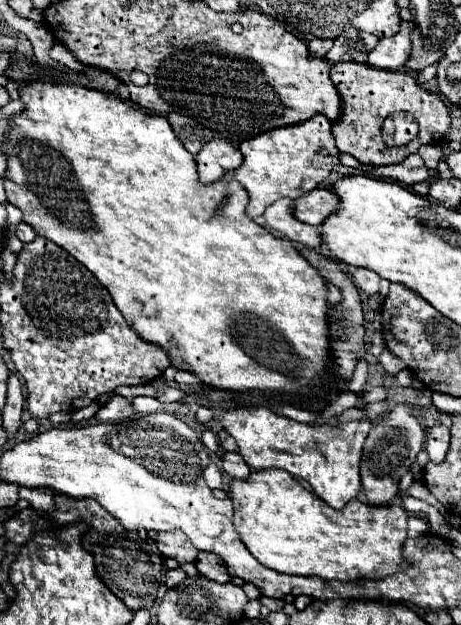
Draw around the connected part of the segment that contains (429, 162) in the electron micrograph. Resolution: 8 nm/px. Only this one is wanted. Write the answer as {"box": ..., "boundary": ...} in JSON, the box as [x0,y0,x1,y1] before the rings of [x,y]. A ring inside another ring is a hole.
{"box":[419,143,445,169],"boundary":[[[437,143],[435,145],[421,145],[419,155],[423,157],[423,161],[429,169],[437,169],[437,163],[445,159],[445,153],[443,153],[441,145],[437,145]]]}

